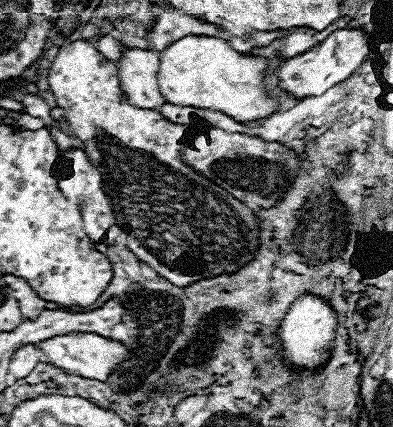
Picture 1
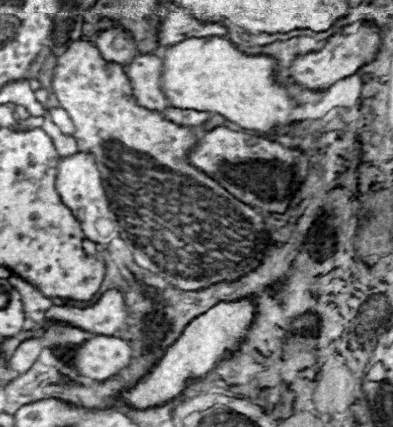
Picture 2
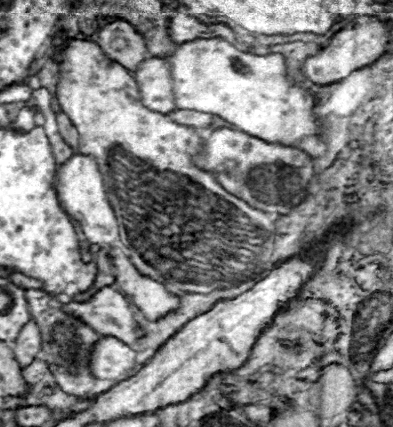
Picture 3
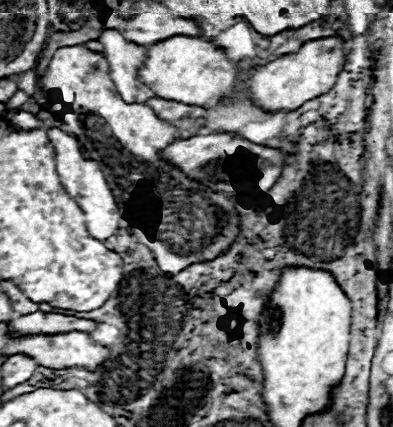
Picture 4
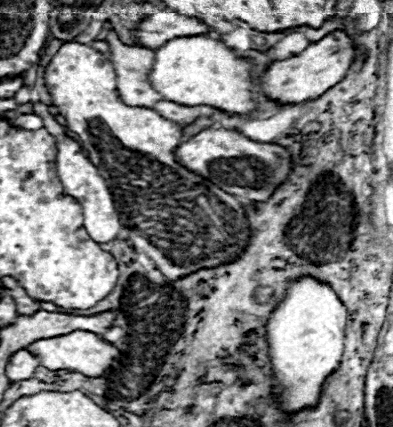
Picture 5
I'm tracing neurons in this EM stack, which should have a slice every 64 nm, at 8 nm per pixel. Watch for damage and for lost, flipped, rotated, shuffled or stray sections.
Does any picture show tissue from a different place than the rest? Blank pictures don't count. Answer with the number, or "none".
none

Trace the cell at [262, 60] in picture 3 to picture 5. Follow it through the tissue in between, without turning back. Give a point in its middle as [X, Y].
[190, 71]

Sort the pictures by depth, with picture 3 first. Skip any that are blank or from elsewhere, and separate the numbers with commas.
3, 2, 1, 5, 4

